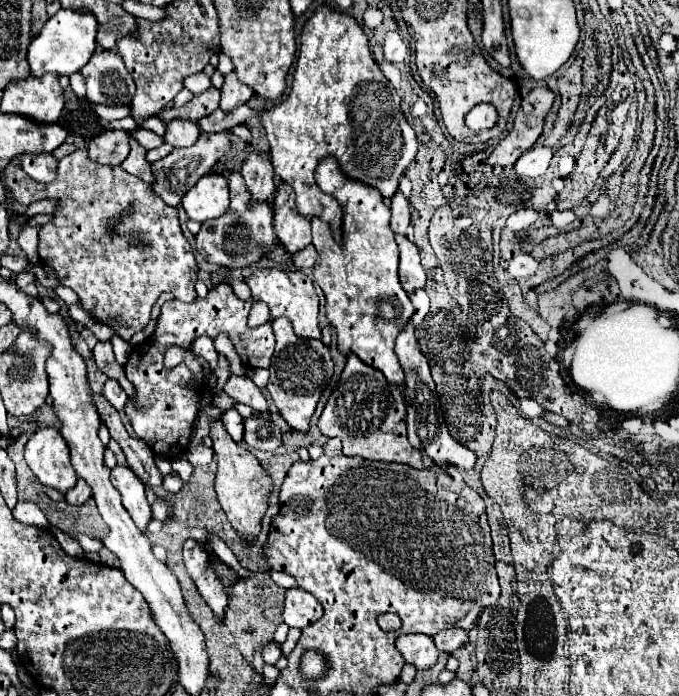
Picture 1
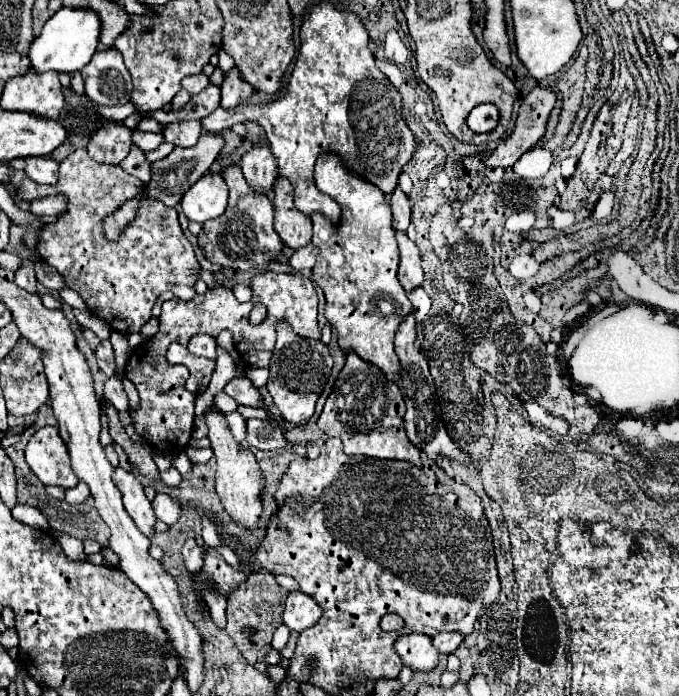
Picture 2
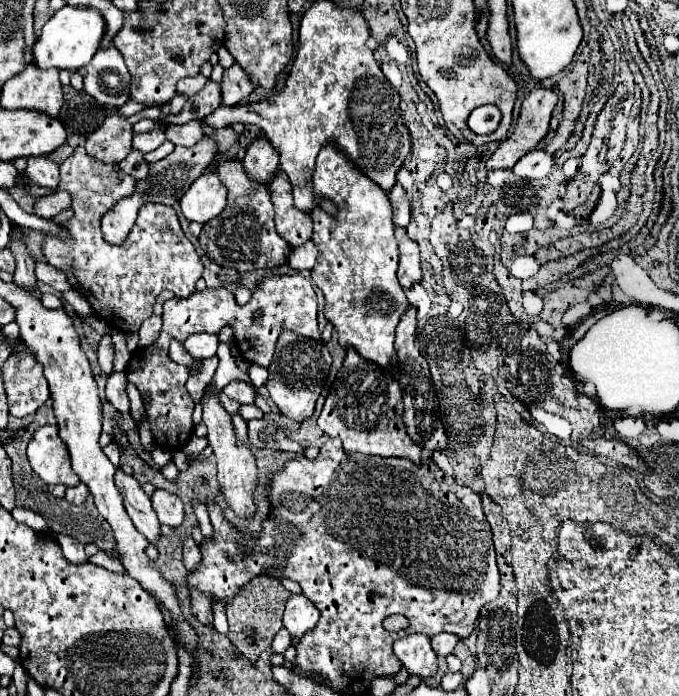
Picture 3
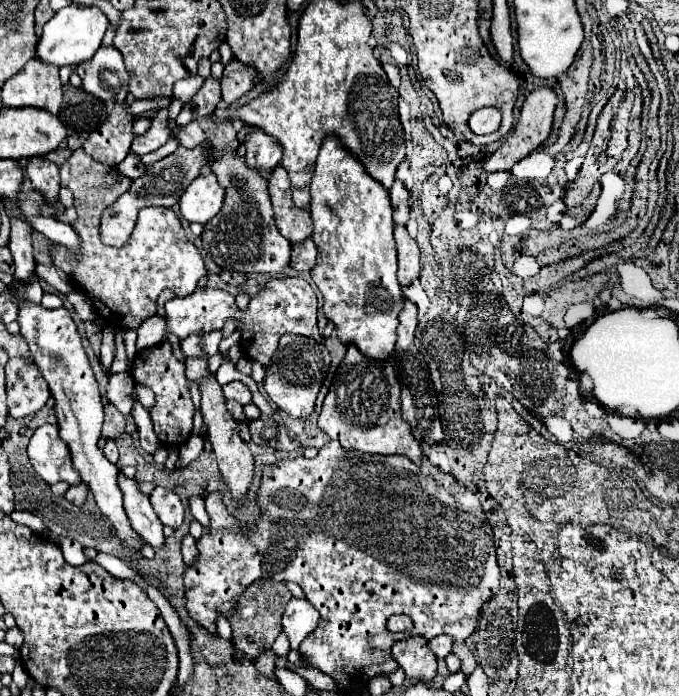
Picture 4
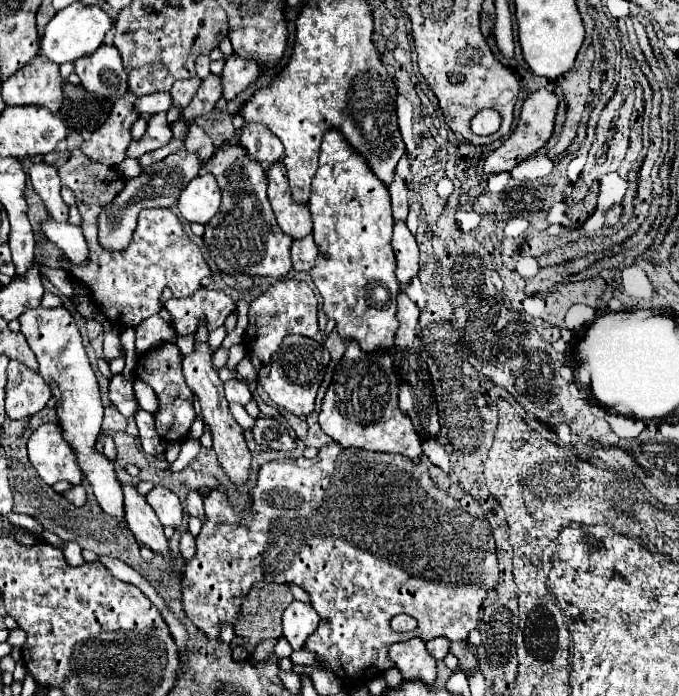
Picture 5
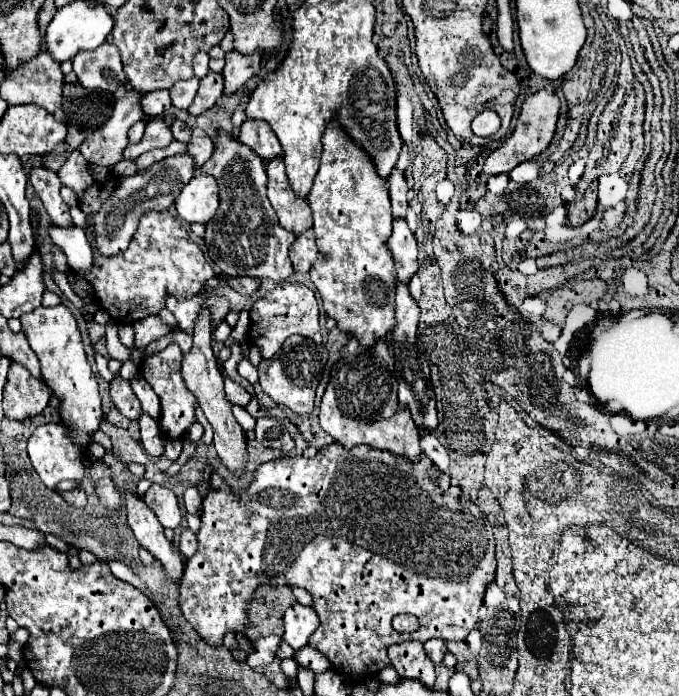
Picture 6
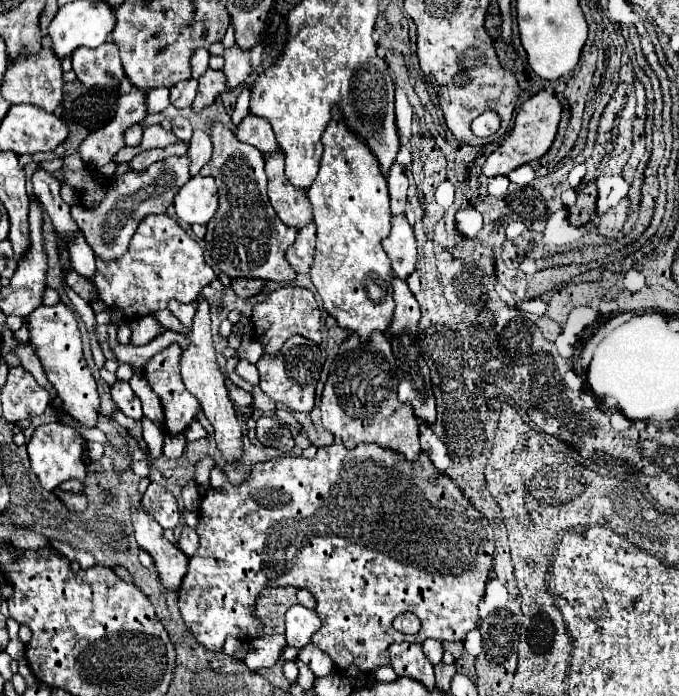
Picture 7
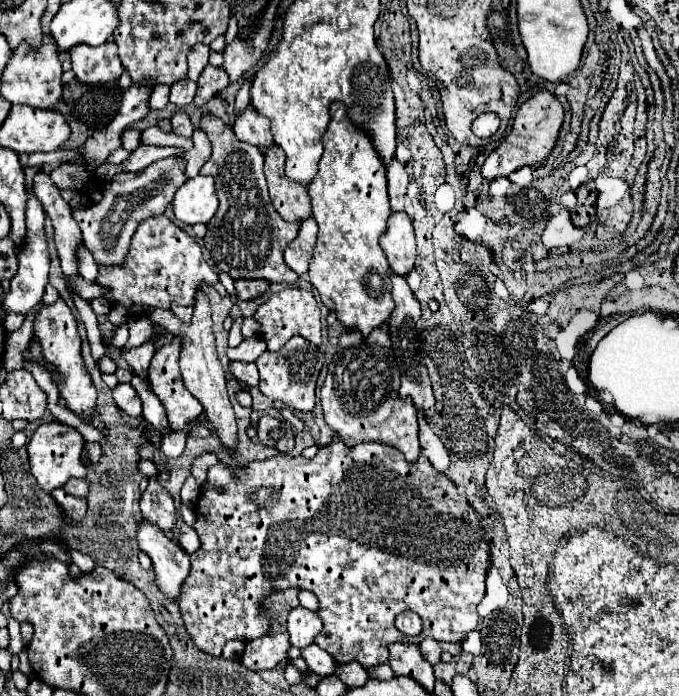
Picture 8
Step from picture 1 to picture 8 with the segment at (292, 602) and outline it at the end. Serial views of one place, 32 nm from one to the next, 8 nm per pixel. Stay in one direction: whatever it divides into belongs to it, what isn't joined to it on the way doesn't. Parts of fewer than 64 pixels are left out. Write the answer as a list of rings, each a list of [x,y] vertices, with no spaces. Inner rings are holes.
[[[296,606],[288,612],[286,626],[288,626],[290,644],[296,648],[306,648],[308,644],[314,642],[314,636],[320,634],[322,620],[318,618],[316,612],[306,610],[302,606]]]

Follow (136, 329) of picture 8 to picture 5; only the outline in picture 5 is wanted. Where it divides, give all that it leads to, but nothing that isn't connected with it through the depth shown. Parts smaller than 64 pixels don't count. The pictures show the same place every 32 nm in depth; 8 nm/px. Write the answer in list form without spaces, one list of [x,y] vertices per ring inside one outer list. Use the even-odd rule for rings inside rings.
[[[158,314],[152,316],[152,318],[146,318],[136,330],[136,350],[138,352],[148,350],[162,340],[176,343],[176,334],[170,330],[168,322]]]

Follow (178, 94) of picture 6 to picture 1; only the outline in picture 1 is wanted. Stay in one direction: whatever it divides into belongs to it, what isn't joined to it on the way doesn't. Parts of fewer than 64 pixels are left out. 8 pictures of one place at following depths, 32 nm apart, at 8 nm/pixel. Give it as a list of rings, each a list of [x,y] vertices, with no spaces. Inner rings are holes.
[[[200,72],[200,74],[188,76],[188,78],[184,80],[184,86],[186,86],[190,92],[194,92],[194,94],[202,94],[206,88],[212,86],[212,82],[210,82],[210,78],[208,78],[204,72]]]

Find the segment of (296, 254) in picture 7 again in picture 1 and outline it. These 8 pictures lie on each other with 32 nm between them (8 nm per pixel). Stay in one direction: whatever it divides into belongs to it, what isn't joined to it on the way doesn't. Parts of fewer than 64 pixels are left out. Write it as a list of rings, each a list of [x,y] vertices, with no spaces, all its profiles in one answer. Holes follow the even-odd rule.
[[[304,248],[302,252],[298,252],[298,256],[292,256],[292,262],[296,268],[312,268],[316,262],[316,248]]]

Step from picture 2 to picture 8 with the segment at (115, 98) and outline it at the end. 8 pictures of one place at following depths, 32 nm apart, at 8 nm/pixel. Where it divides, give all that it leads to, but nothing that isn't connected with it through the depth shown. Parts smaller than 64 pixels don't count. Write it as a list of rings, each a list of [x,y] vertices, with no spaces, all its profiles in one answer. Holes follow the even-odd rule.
[[[114,42],[100,44],[98,48],[78,46],[70,52],[72,70],[86,86],[116,86],[122,76],[122,64]]]

